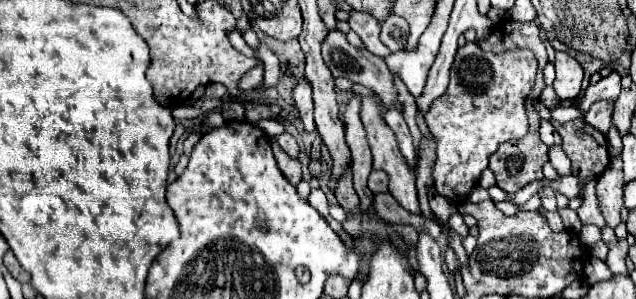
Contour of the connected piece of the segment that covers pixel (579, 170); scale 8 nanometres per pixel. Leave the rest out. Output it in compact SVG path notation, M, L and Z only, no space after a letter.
M575 118L571 122L551 120L555 130L563 140L563 150L571 160L571 172L579 178L579 196L583 202L583 188L589 178L599 178L607 170L607 140L595 130L585 118Z

